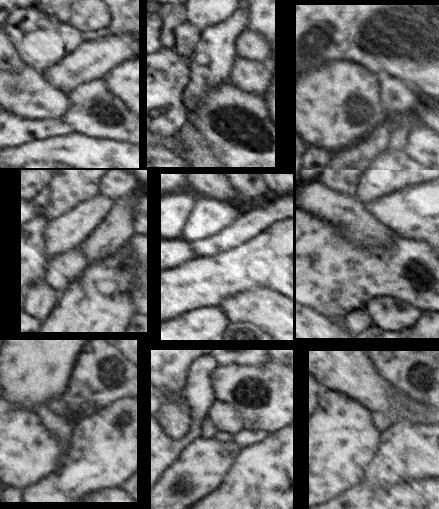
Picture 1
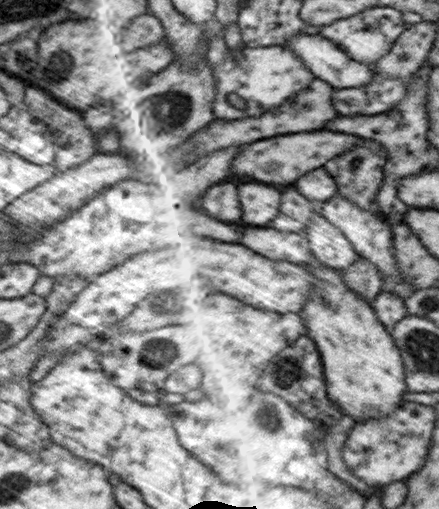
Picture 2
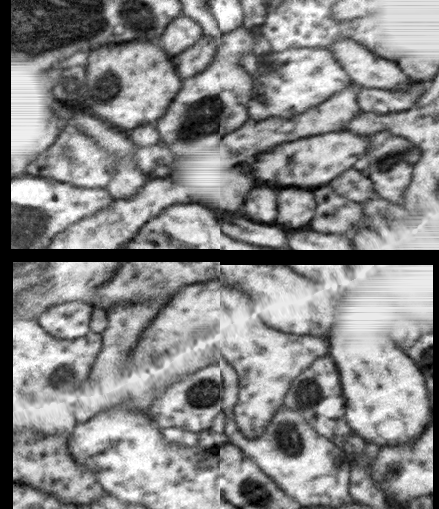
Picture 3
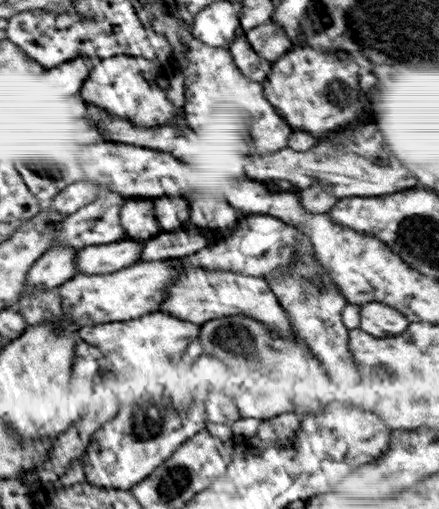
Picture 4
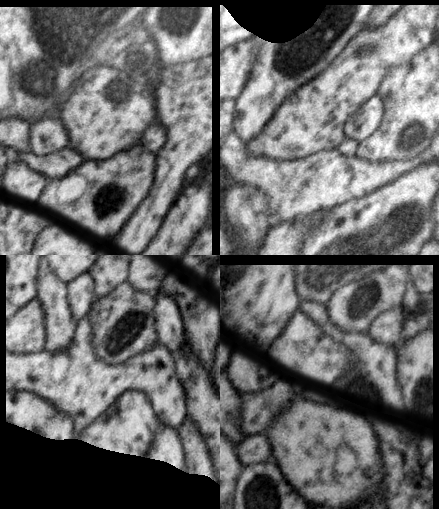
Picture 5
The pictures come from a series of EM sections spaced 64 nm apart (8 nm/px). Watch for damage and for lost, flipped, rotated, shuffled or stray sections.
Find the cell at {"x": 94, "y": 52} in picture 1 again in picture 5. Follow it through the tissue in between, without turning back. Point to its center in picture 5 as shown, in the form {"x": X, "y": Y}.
{"x": 60, "y": 328}

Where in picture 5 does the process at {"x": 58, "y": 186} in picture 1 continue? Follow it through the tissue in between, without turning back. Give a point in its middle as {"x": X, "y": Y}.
{"x": 124, "y": 326}

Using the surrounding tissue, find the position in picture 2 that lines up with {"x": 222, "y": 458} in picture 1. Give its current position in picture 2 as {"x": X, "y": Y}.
{"x": 180, "y": 419}

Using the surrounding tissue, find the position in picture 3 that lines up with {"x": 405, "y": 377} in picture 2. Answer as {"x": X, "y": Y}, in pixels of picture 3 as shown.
{"x": 423, "y": 394}

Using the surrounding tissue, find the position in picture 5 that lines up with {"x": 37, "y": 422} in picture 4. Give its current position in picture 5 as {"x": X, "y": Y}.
{"x": 355, "y": 465}

